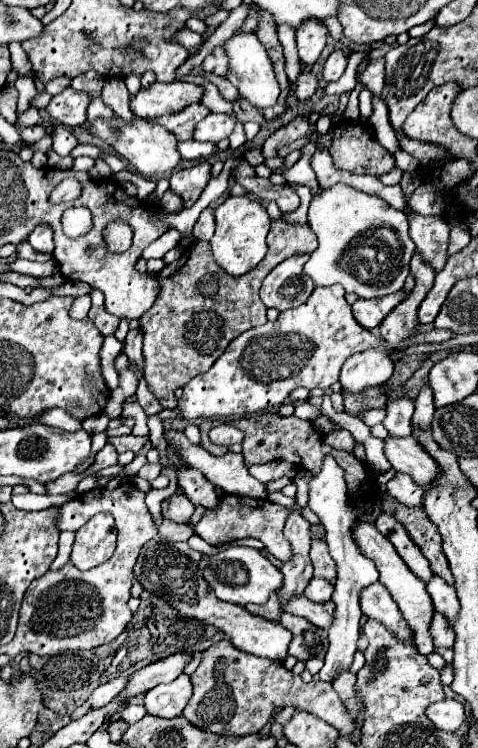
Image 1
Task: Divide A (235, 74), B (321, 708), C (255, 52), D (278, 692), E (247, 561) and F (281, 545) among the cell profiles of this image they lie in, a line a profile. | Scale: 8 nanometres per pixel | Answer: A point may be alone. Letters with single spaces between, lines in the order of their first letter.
A C
B D
E
F

